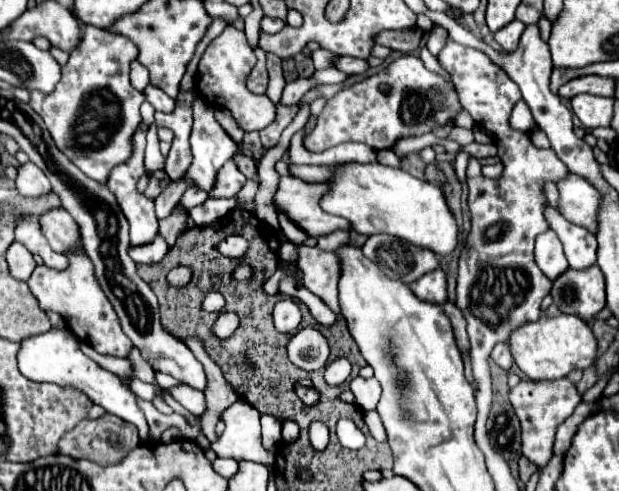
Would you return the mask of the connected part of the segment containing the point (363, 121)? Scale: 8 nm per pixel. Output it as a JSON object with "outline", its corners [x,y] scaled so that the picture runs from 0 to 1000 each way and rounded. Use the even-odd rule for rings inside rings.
{"outline":[[[648,114],[619,147],[577,167],[528,204],[522,228],[512,236],[509,261],[493,281],[493,301],[502,310],[522,310],[554,289],[586,289],[606,305],[635,305],[651,281],[640,277],[640,269],[696,269],[729,244],[742,224],[745,208],[735,196],[729,167],[693,147],[677,118]],[[616,171],[628,175],[625,191],[612,183]]]}

